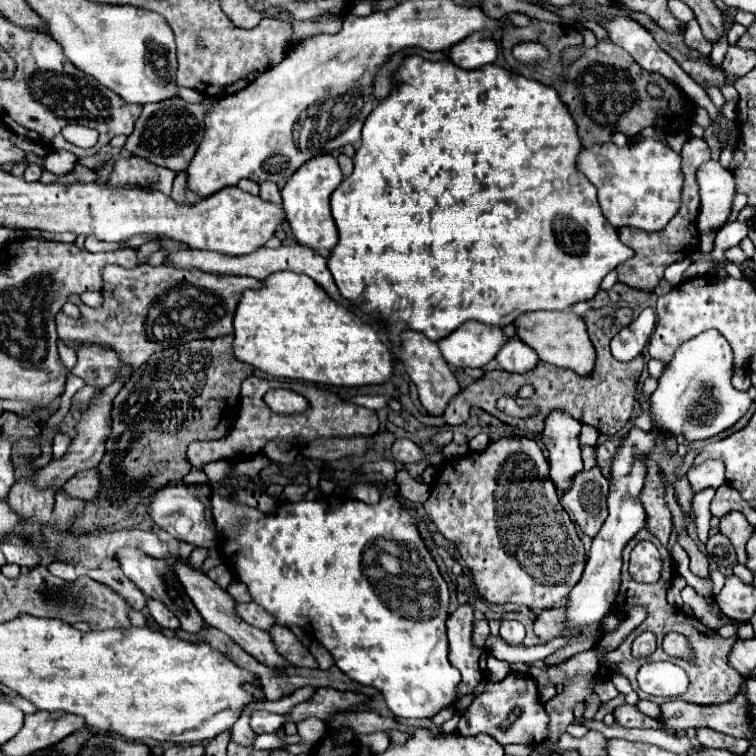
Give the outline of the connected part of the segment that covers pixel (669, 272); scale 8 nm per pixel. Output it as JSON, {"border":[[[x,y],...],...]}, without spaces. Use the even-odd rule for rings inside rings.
{"border":[[[683,259],[679,263],[673,263],[671,267],[667,267],[664,272],[664,278],[671,283],[671,285],[679,285],[683,281],[683,271],[689,267],[689,259]]]}

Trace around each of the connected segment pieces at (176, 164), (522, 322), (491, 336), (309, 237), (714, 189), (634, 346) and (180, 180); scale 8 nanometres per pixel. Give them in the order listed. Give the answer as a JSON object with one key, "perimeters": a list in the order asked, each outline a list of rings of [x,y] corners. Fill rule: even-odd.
{"perimeters":[[[[169,99],[163,103],[147,103],[147,105],[143,105],[143,113],[135,123],[133,135],[127,137],[127,143],[123,147],[131,155],[143,157],[159,167],[167,167],[175,173],[185,171],[185,167],[193,159],[193,155],[203,139],[205,111],[215,101],[217,99],[205,99],[205,103],[201,103],[201,105],[193,105],[183,99]]],[[[535,311],[529,315],[521,315],[515,321],[517,327],[517,335],[523,343],[527,343],[541,361],[551,363],[555,367],[565,367],[575,371],[577,375],[591,375],[591,371],[595,369],[595,347],[587,335],[587,327],[581,315],[575,315],[571,311],[555,311],[555,313],[545,313],[545,311]]],[[[471,321],[453,331],[447,339],[441,339],[437,345],[449,365],[465,369],[485,367],[509,339],[517,339],[517,335],[507,337],[501,327]]],[[[317,155],[309,163],[303,163],[295,175],[285,183],[283,187],[283,209],[287,213],[287,221],[293,229],[293,235],[297,241],[311,249],[327,249],[337,243],[337,227],[331,217],[329,209],[329,197],[343,181],[343,173],[339,169],[337,159],[329,155]]],[[[711,159],[697,169],[697,183],[701,191],[697,229],[701,233],[717,231],[721,225],[725,225],[731,213],[735,179],[729,169],[721,167],[719,161]]],[[[651,307],[643,309],[641,315],[627,327],[623,327],[611,339],[611,355],[617,361],[631,361],[639,357],[649,341],[649,335],[655,329],[655,311]]],[[[179,173],[179,175],[175,177],[171,197],[173,197],[173,201],[177,201],[177,203],[181,203],[181,205],[193,205],[193,203],[199,201],[199,199],[195,199],[195,195],[191,195],[191,191],[187,189],[187,175],[185,175],[185,173]]]]}

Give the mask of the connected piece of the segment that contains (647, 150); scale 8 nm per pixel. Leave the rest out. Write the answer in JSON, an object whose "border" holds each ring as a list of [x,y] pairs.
{"border":[[[657,129],[657,137],[631,141],[625,147],[617,147],[615,143],[597,143],[597,145],[581,149],[577,157],[577,165],[579,165],[577,169],[595,185],[603,215],[615,229],[629,225],[629,227],[637,227],[643,231],[659,231],[673,219],[673,215],[677,215],[681,207],[681,187],[683,187],[681,159],[675,151],[671,151],[661,141],[663,137],[665,133]]]}

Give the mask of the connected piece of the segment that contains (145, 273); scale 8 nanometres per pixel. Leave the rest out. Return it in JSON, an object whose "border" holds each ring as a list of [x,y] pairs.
{"border":[[[161,263],[157,267],[153,265],[139,265],[133,269],[125,269],[121,265],[105,265],[103,271],[103,305],[99,309],[91,309],[85,305],[81,307],[81,319],[71,319],[63,311],[59,313],[59,337],[63,341],[89,341],[89,343],[101,343],[105,347],[111,347],[121,363],[131,365],[137,369],[141,363],[147,361],[149,355],[155,351],[163,351],[171,345],[181,345],[193,339],[211,339],[221,335],[233,333],[233,313],[239,303],[241,291],[245,289],[257,289],[261,287],[259,279],[253,277],[239,277],[239,275],[215,275],[205,273],[201,269],[179,269],[171,263]]]}

